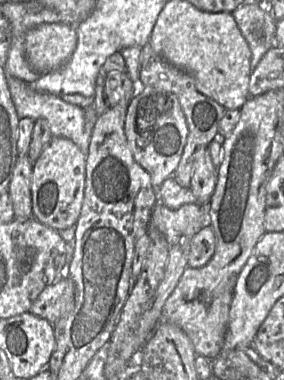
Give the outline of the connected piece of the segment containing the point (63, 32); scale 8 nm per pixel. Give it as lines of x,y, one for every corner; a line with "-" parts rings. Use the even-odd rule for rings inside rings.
64,23
40,24
30,29
25,37
26,58
39,74
61,68
77,45
74,26

